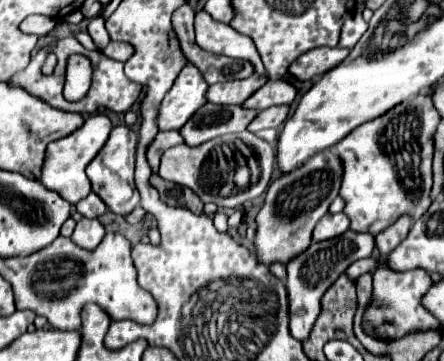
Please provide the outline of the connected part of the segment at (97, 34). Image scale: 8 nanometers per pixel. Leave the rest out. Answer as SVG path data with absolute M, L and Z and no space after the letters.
M92 19L90 25L88 25L88 35L90 35L92 41L98 45L100 51L102 51L102 49L108 45L108 41L110 41L108 31L104 29L104 19Z

